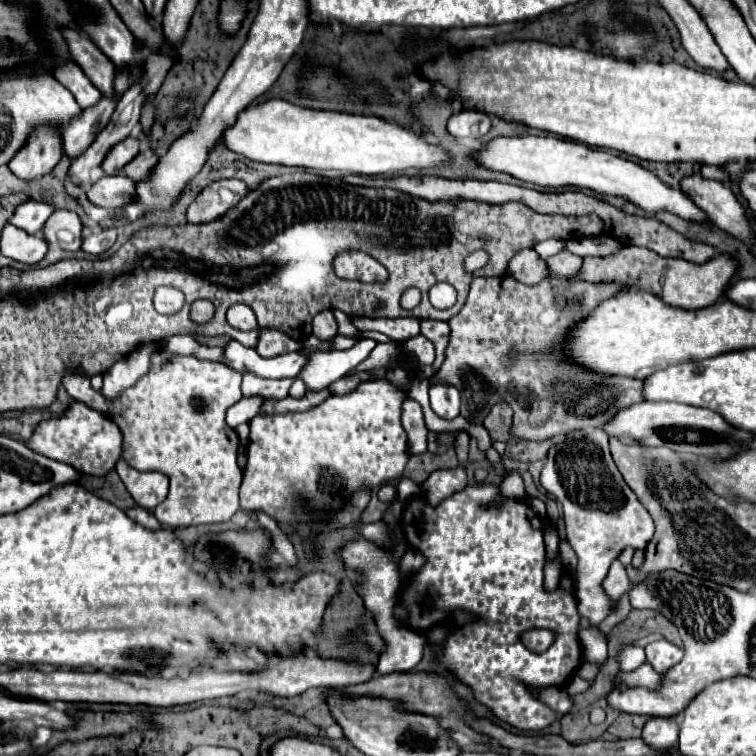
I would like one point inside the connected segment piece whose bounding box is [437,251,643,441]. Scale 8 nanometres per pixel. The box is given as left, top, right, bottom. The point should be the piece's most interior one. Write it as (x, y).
(547, 396)

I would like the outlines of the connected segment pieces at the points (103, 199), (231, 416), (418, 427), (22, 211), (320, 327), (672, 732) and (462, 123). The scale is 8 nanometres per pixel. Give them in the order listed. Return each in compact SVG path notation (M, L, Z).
M125 175L115 177L101 177L99 181L87 187L87 197L93 205L115 211L127 205L135 197L135 183Z
M243 397L241 401L237 401L235 405L231 405L227 409L227 425L229 427L237 427L239 423L245 423L245 421L251 421L257 413L259 413L259 407L261 407L263 399L251 399L251 397Z
M407 397L403 401L403 429L407 431L407 439L409 439L409 453L425 453L427 449L427 427L423 421L423 409L421 405Z
M25 201L15 209L13 217L9 219L9 225L19 227L29 235L37 235L53 211L55 209L51 205L47 205L47 203Z
M325 309L325 311L315 315L315 319L313 319L313 335L315 337L331 339L331 337L337 335L337 329L339 329L339 325L337 325L337 321L335 321L331 311Z
M651 717L643 727L643 739L655 749L671 749L677 745L677 717Z
M463 109L451 115L449 123L447 123L447 131L453 137L473 137L479 139L483 135L487 135L491 129L491 121L489 115L483 111L473 111L473 109Z

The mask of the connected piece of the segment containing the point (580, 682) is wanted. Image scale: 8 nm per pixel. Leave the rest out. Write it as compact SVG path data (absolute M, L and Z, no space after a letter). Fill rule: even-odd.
M575 675L573 679L569 679L569 681L567 681L565 689L567 689L567 693L569 693L569 695L577 695L577 693L587 691L591 685L593 685L593 681L587 681L587 679L581 679L581 677L577 677L577 675Z

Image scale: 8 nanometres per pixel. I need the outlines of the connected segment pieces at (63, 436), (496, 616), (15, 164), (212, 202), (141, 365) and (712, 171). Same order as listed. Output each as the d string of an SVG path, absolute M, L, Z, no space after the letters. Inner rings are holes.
M75 401L63 417L39 423L27 445L39 451L41 455L47 455L55 461L63 461L83 473L105 475L115 467L117 459L121 457L121 431L107 415Z
M473 485L473 487L465 487L461 493L455 493L455 495L447 497L447 499L441 501L437 507L429 507L427 501L425 501L423 497L421 497L421 499L413 499L411 503L405 505L405 513L403 513L403 519L401 519L401 529L403 529L403 533L405 533L407 543L409 543L413 549L421 551L421 553L427 557L427 563L409 579L409 585L407 585L407 587L403 589L403 593L401 593L401 605L409 611L407 625L409 625L411 629L417 629L417 631L427 631L427 629L431 629L431 627L435 627L435 625L445 625L447 621L451 621L453 609L465 609L465 611L475 613L475 615L479 617L475 623L465 625L465 627L459 627L455 633L451 633L451 635L447 637L447 641L443 643L443 659L439 659L439 663L441 663L443 667L451 669L465 685L469 685L469 687L473 689L475 697L477 697L483 705L487 705L501 721L505 721L505 723L509 723L509 725L513 725L513 727L517 727L517 729L521 729L521 731L525 731L525 729L527 729L527 731L533 731L533 729L543 729L543 727L551 725L551 723L557 719L557 715L555 715L547 705L539 703L539 701L531 695L529 687L563 685L563 683L575 673L575 669L577 669L579 663L581 663L581 655L583 655L583 653L581 653L581 647L579 647L579 641L577 641L579 613L577 613L577 605L575 605L575 597L573 597L573 595L565 593L563 589L557 589L557 591L553 591L553 593L547 593L544 589L545 545L543 520L537 517L537 514L529 507L527 501L503 501L503 505L501 505L499 509L485 509L485 505L491 503L491 501L495 501L497 497L499 497L499 489L497 489L497 487L493 487L493 485ZM535 621L563 621L563 623L539 623L539 627L551 629L551 631L557 633L557 639L555 639L555 643L551 645L551 649L547 649L545 653L539 653L539 655L537 655L537 653L531 653L531 651L521 643L521 639L519 639L519 633L537 627Z
M39 131L19 155L9 163L9 169L15 177L23 181L33 181L37 177L49 175L53 167L63 157L61 151L61 135L47 135L47 131Z
M221 179L207 185L187 209L189 223L209 223L235 207L251 187L241 179Z
M149 343L145 347L137 347L127 359L121 363L115 363L105 375L103 375L103 395L113 401L117 399L125 389L133 387L135 381L141 379L141 375L149 373L151 367L151 355L157 351L157 345Z
M701 167L701 177L703 179L713 179L713 181L721 181L725 185L731 185L729 175L723 169L719 169L719 167Z

